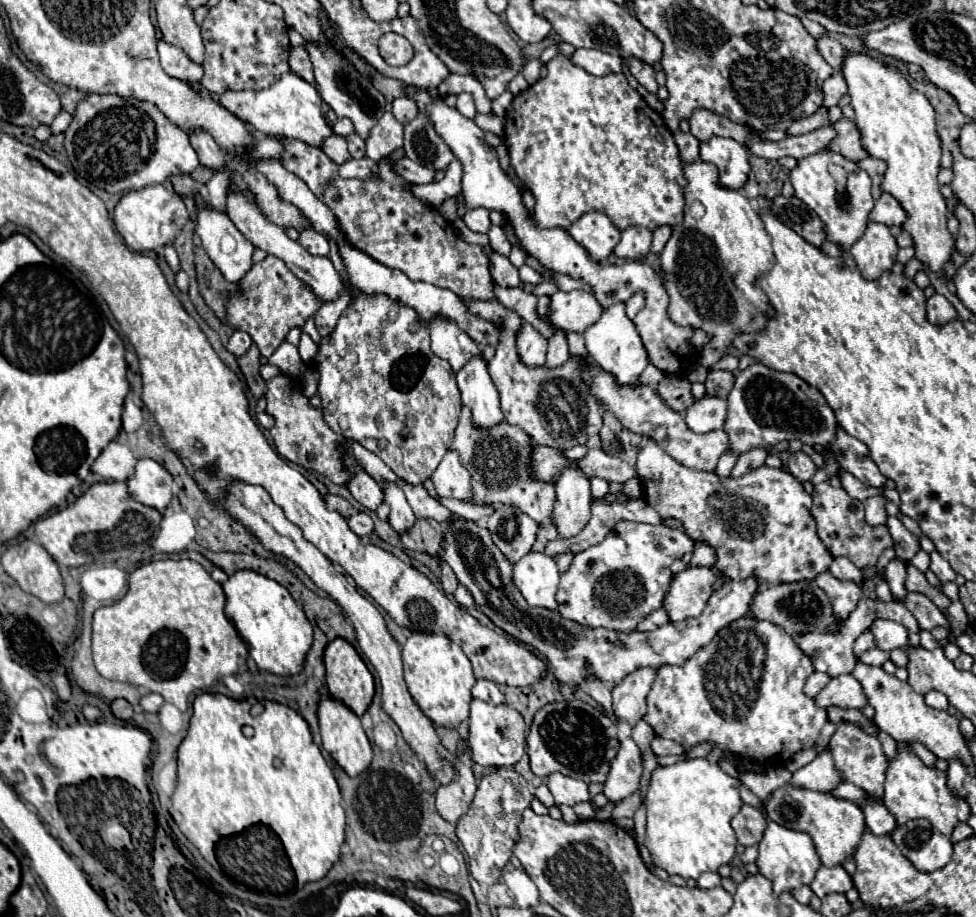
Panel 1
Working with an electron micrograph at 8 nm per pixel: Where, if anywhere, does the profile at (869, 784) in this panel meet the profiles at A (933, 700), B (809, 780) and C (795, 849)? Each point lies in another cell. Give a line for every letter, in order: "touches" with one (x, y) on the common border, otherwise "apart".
A: apart
B: touches (835, 765)
C: apart

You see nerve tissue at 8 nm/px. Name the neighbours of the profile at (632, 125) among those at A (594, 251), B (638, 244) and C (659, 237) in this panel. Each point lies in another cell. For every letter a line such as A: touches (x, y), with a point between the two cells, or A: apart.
A: touches (597, 212)
B: touches (637, 225)
C: touches (661, 225)

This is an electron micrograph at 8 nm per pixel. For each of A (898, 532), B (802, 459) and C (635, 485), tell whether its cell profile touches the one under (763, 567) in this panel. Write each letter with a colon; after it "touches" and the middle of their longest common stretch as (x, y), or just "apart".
A: apart
B: touches (795, 478)
C: touches (642, 484)

